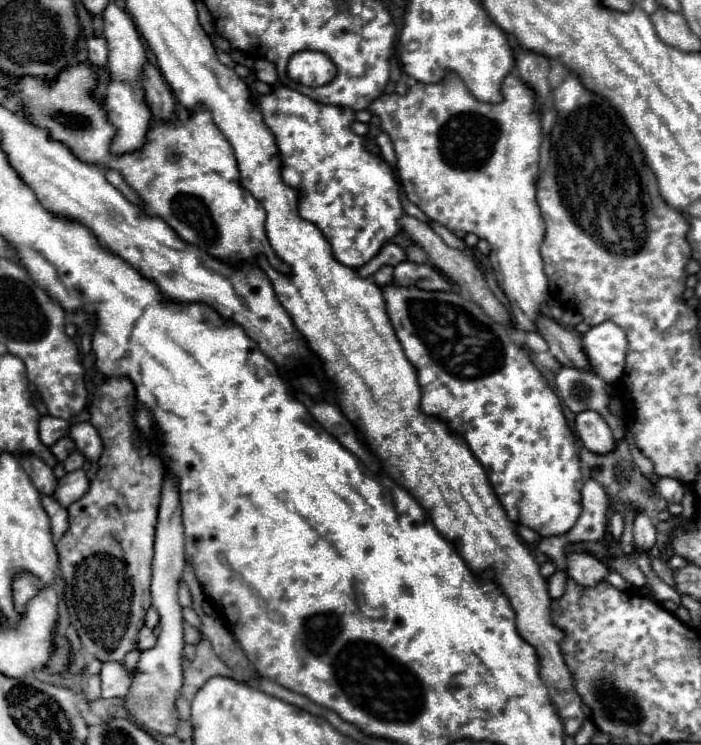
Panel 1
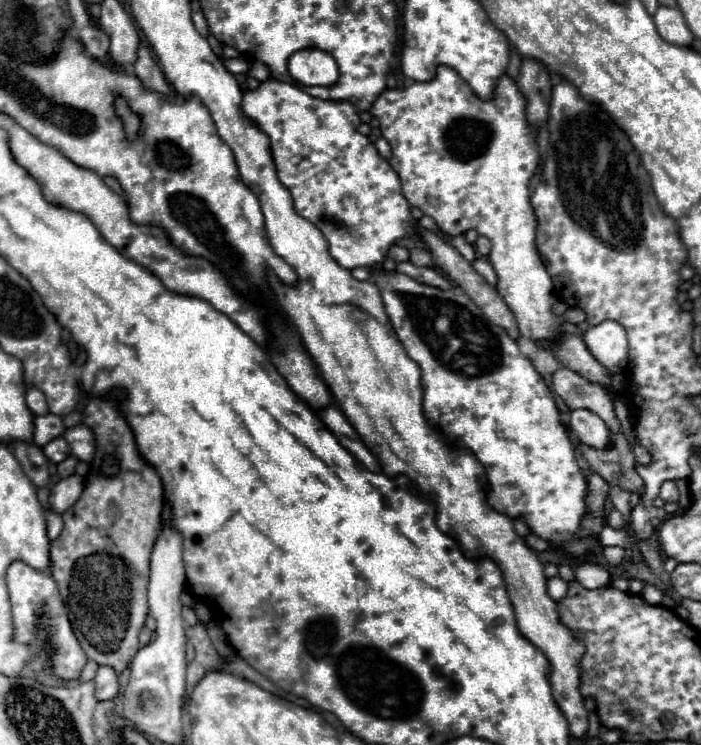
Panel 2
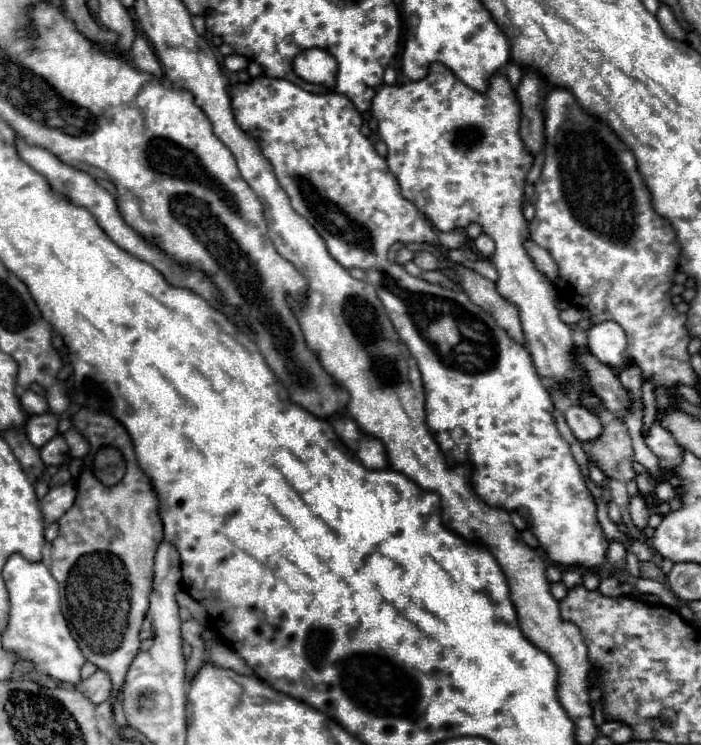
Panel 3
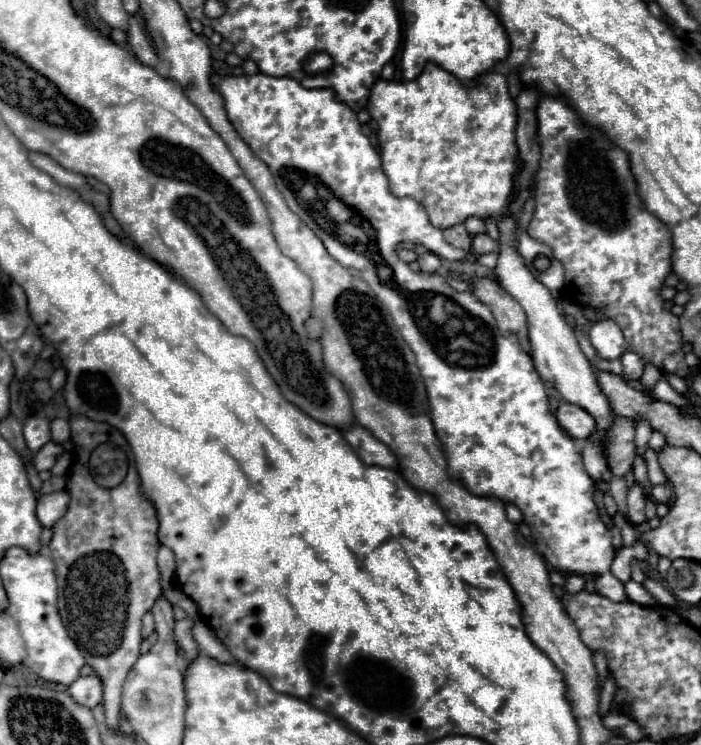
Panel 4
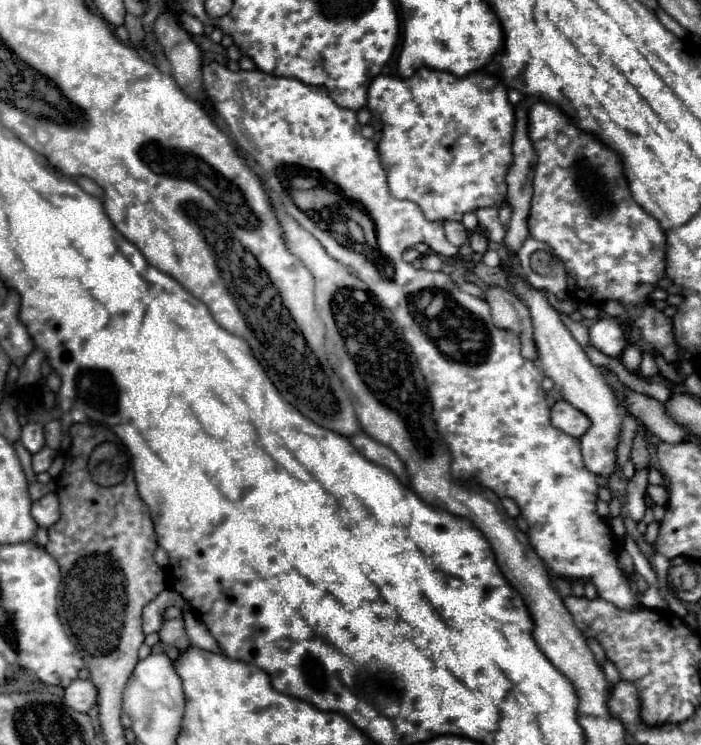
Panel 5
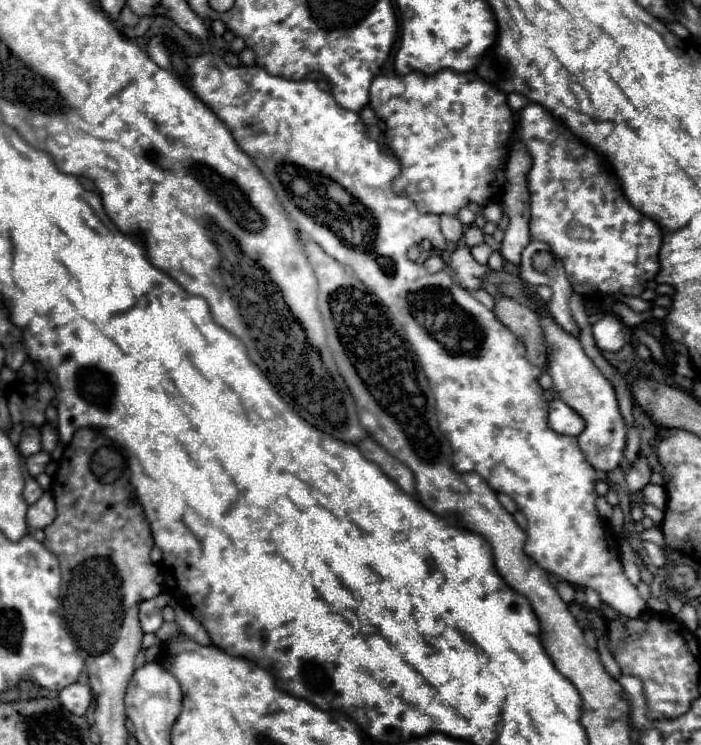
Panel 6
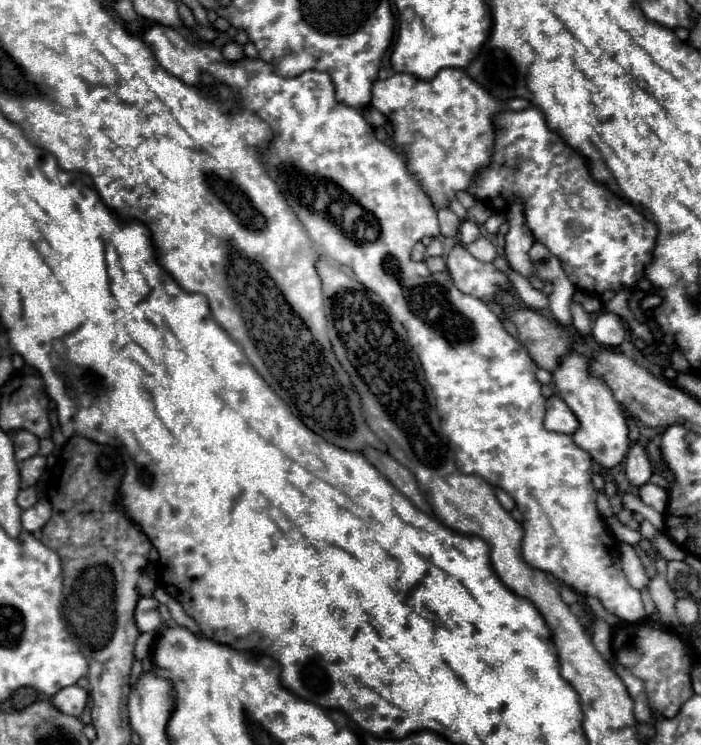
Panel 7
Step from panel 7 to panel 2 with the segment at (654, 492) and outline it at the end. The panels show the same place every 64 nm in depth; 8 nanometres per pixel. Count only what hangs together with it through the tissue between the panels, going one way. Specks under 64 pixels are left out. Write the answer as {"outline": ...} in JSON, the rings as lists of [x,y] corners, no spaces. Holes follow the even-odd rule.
{"outline":[[[666,480],[666,482],[660,486],[660,498],[662,498],[664,502],[678,502],[678,486],[676,486],[676,482]]]}

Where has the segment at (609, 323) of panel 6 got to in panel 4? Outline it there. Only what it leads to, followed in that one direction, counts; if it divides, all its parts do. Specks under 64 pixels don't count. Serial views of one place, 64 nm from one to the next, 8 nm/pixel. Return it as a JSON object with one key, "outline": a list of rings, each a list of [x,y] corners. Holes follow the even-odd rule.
{"outline":[[[600,320],[590,328],[588,334],[594,350],[600,358],[606,360],[620,360],[620,356],[626,352],[626,340],[622,330],[614,320]]]}

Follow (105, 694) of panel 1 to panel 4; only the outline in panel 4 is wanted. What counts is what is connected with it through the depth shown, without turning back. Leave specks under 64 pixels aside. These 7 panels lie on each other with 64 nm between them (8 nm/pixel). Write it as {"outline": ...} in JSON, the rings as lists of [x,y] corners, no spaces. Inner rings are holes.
{"outline":[[[86,676],[86,678],[78,678],[70,688],[68,688],[70,696],[78,702],[84,704],[88,708],[94,708],[102,702],[102,684],[98,676]]]}

